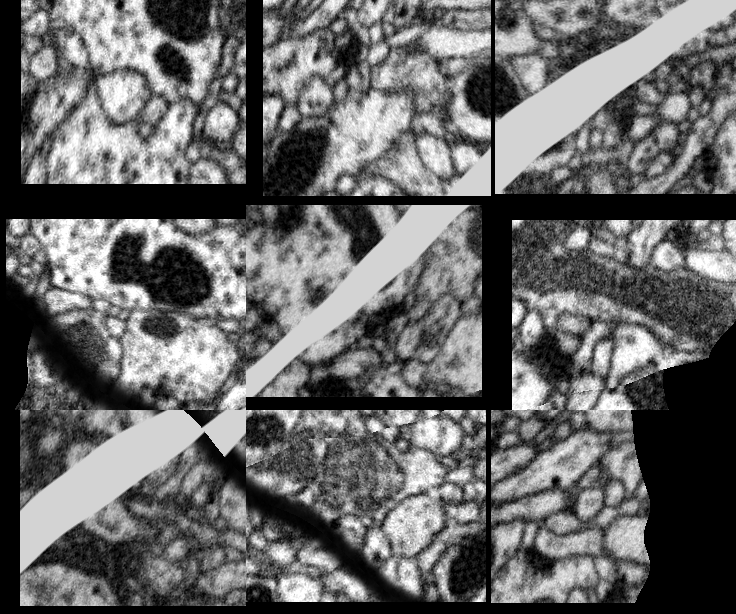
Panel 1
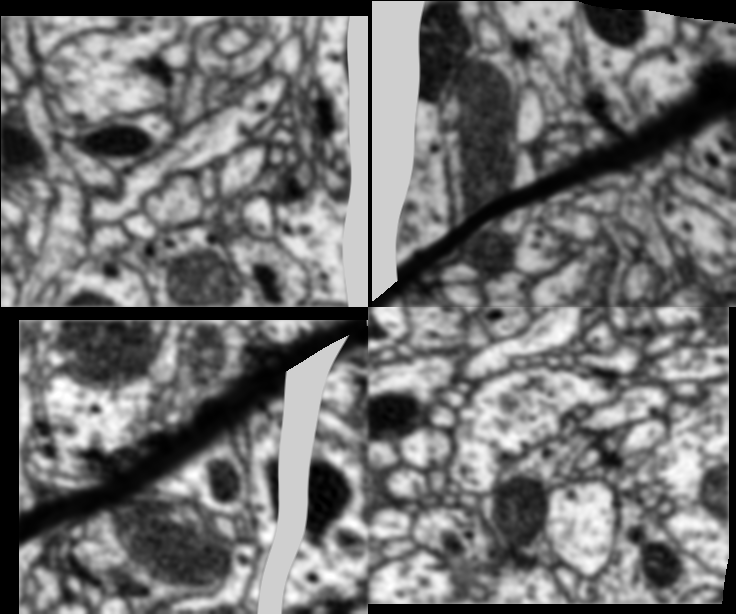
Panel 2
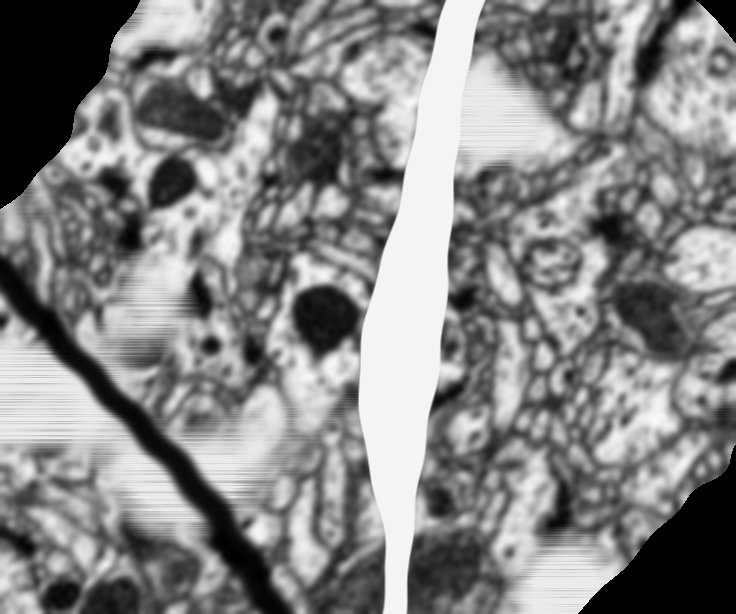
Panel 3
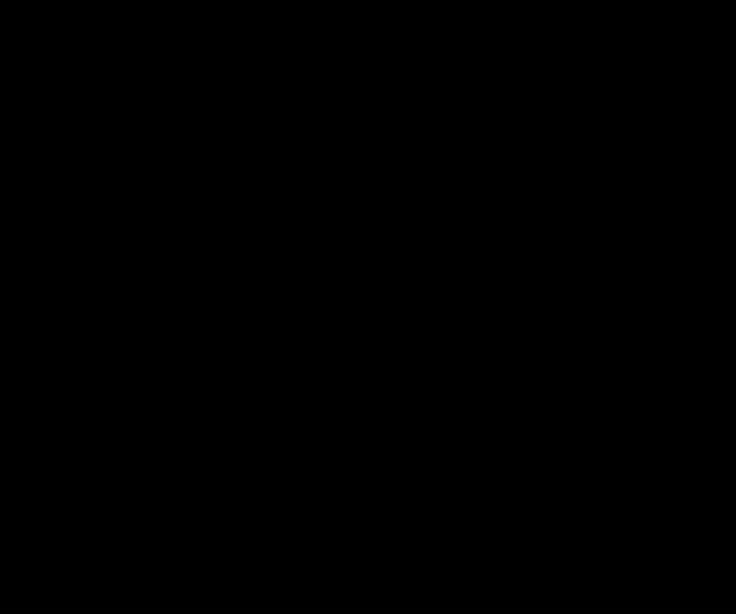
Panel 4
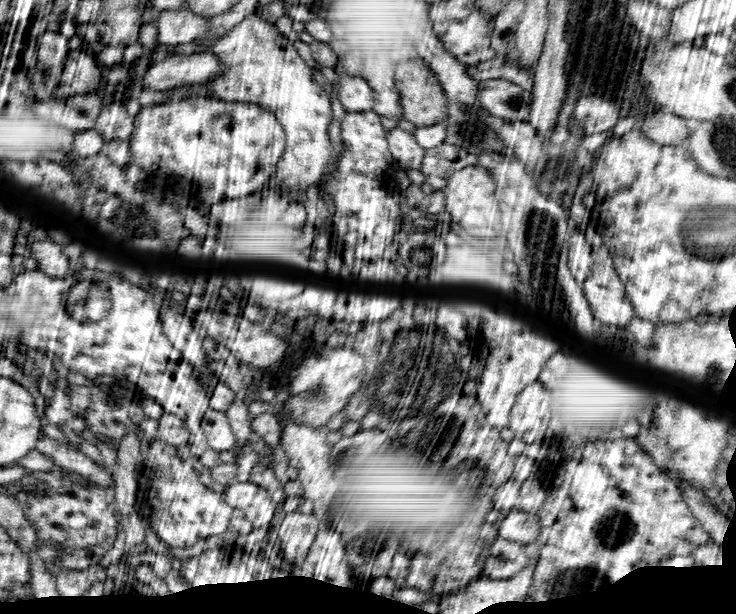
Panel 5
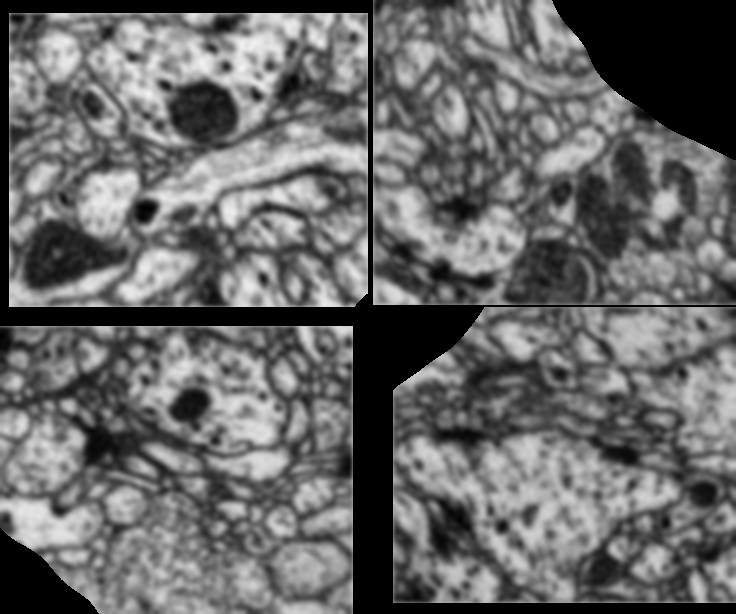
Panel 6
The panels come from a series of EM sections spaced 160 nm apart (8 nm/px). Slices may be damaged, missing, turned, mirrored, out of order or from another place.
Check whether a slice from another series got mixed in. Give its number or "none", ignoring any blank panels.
none

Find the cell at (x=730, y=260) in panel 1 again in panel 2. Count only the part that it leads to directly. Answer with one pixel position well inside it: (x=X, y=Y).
(x=529, y=125)

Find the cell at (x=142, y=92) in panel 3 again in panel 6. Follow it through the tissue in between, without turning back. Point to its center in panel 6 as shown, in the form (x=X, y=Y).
(x=127, y=506)

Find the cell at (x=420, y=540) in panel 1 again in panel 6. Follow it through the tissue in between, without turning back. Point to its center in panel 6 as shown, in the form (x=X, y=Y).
(x=303, y=567)

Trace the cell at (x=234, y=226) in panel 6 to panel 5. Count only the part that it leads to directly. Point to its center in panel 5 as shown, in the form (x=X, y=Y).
(x=580, y=257)

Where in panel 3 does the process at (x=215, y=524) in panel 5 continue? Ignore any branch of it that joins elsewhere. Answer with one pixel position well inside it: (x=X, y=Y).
(x=632, y=397)

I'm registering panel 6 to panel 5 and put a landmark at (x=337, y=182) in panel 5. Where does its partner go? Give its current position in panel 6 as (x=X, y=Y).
(x=322, y=436)

